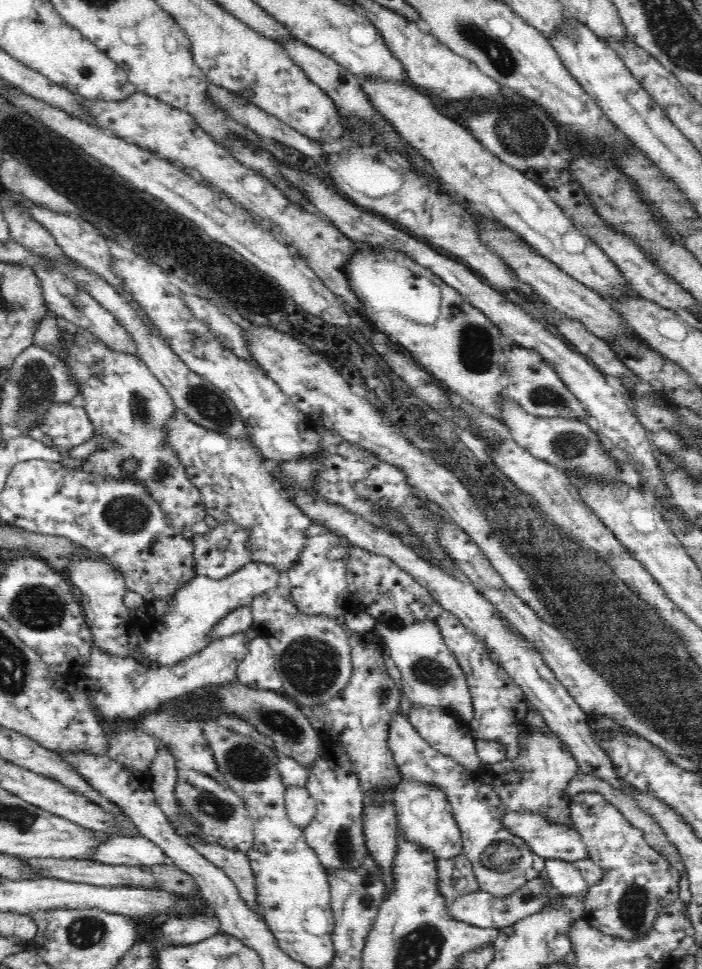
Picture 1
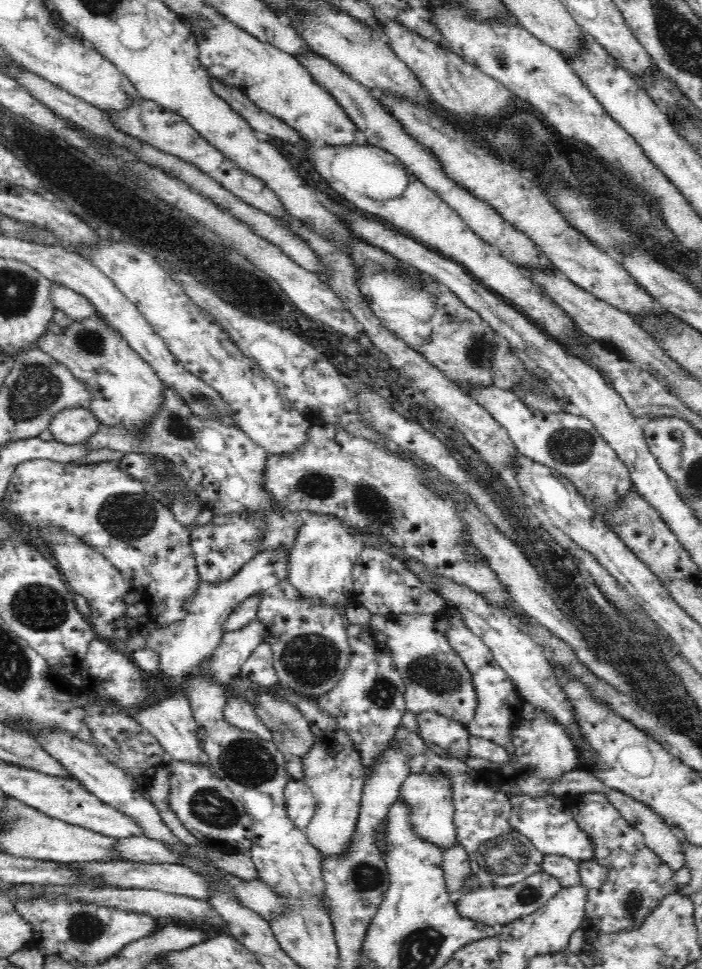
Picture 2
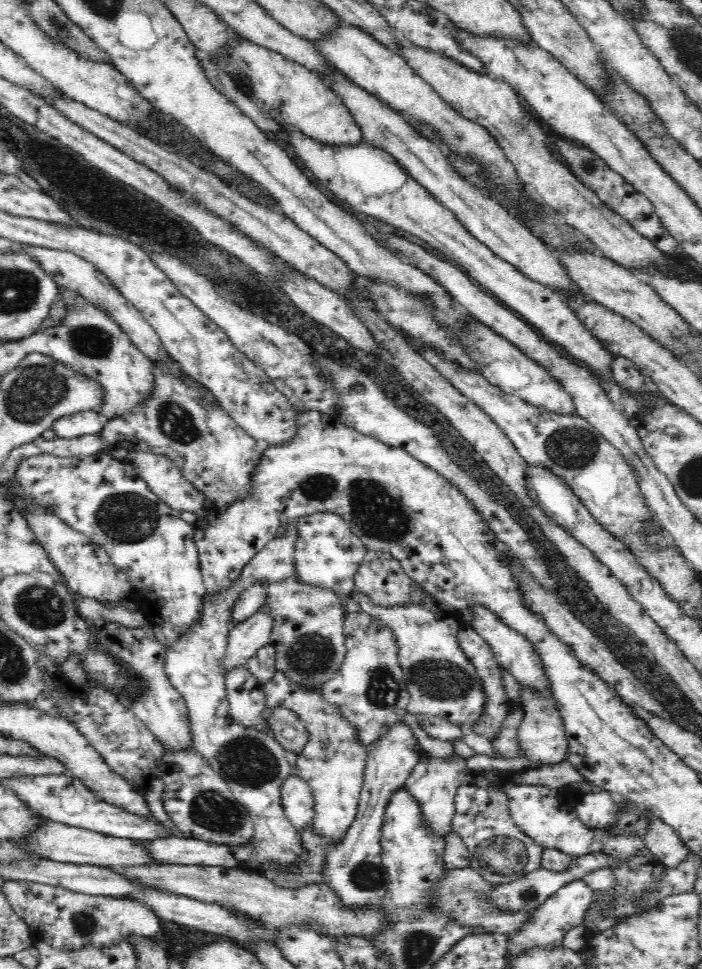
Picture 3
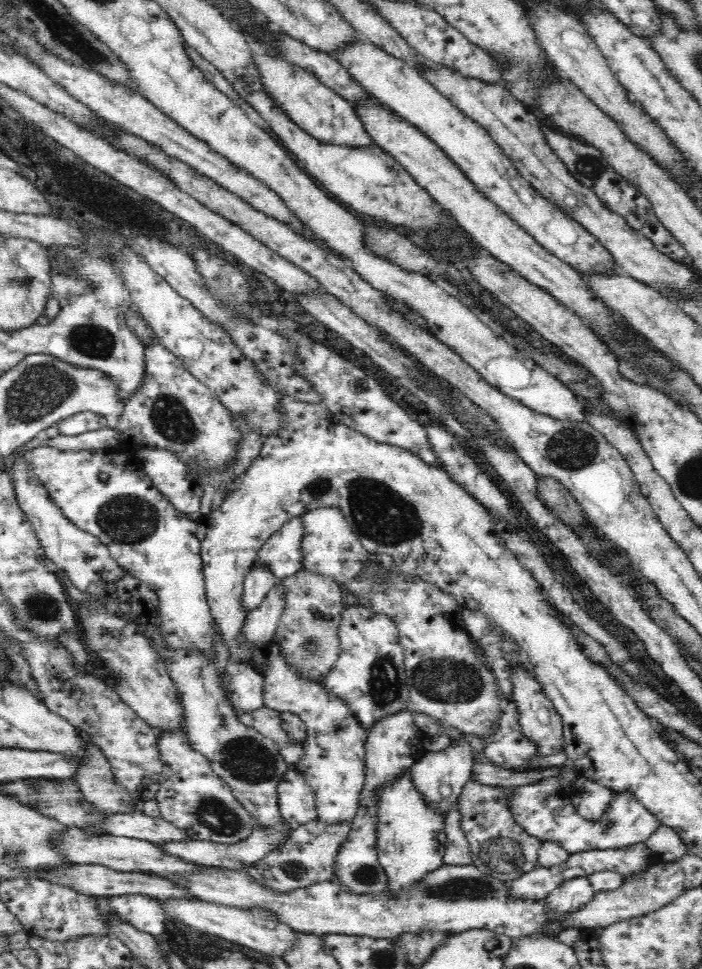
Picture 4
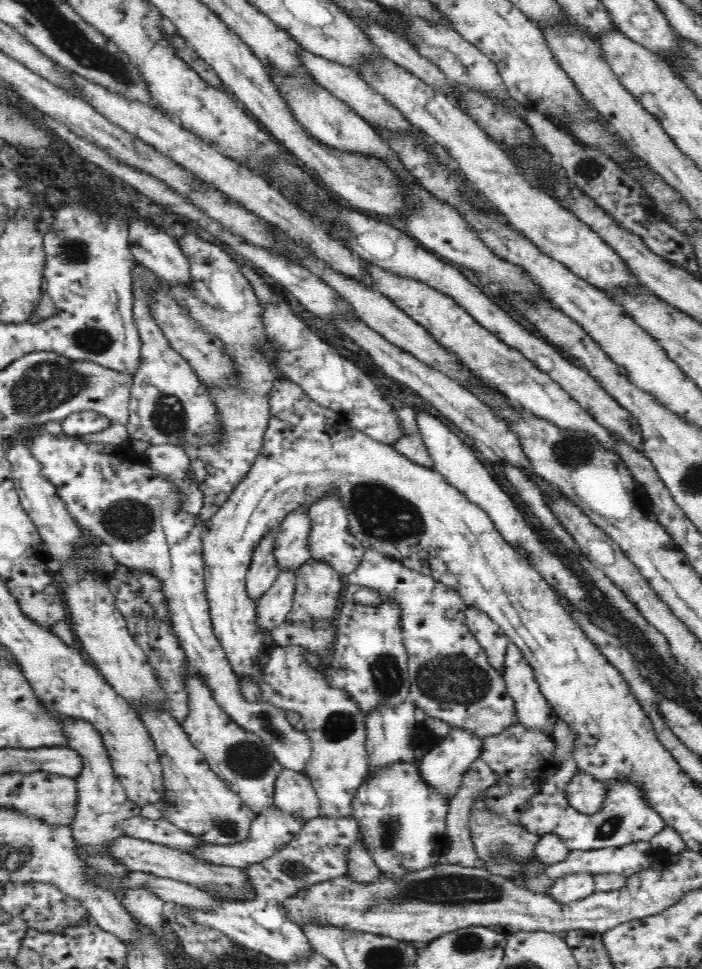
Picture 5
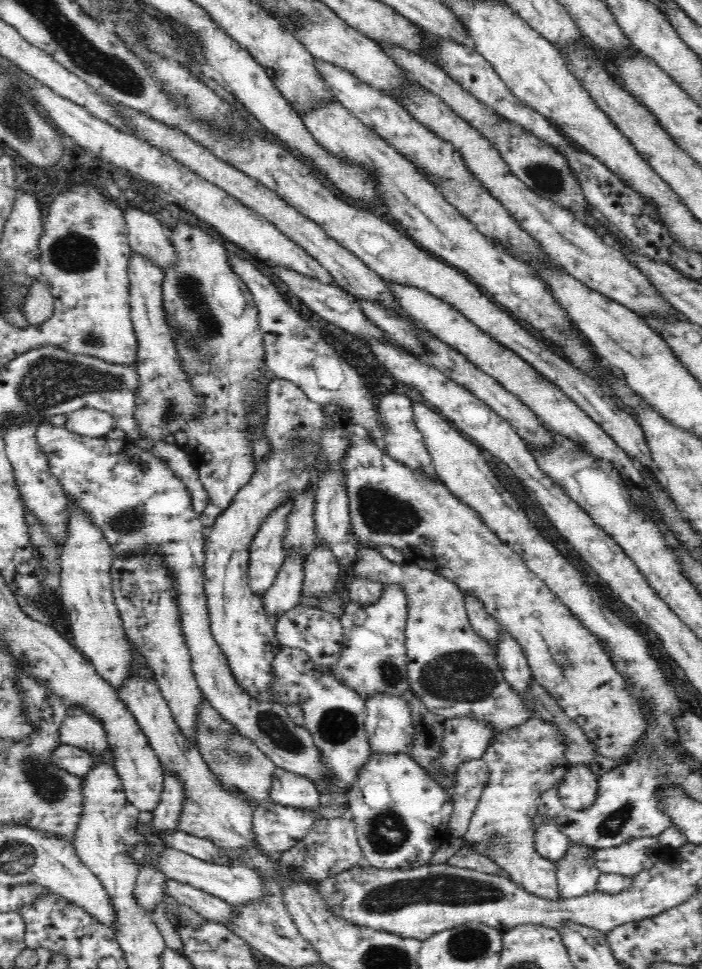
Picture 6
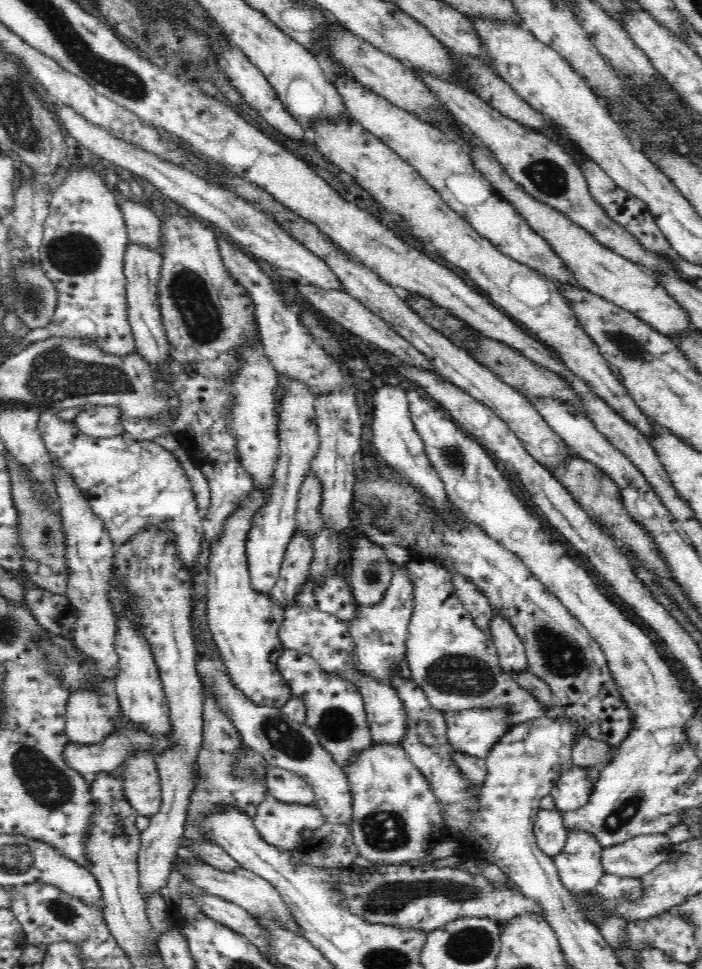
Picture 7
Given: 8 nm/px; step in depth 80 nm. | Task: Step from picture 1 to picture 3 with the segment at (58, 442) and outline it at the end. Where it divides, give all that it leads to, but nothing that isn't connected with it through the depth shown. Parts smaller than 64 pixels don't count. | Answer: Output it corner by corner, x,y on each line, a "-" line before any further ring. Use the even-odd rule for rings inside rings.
85,411
70,414
53,425
56,436
60,438
76,438
84,434
101,433
110,420
101,413

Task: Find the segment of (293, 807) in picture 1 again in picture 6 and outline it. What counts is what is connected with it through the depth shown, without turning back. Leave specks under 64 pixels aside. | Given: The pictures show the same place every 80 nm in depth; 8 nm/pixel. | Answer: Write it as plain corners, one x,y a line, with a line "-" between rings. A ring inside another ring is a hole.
277,768
272,773
270,799
282,806
295,806
304,810
318,812
320,808
319,793
315,785
282,768

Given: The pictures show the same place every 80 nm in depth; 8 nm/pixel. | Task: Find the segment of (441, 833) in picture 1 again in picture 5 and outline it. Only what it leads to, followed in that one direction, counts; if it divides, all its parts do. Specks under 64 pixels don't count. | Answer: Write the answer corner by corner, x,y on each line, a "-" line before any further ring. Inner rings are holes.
448,724
448,726
450,726
448,733
434,746
434,750
430,754
424,755
424,758
418,764
422,779
428,785
434,787
436,793
450,797
461,788
466,768
481,757
484,748
483,738
473,730
461,726
451,726
451,724

